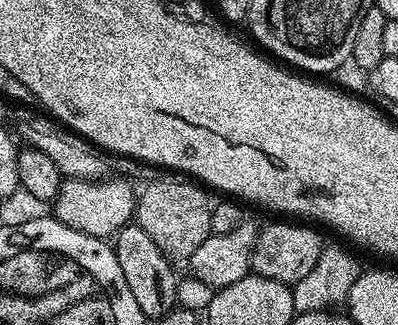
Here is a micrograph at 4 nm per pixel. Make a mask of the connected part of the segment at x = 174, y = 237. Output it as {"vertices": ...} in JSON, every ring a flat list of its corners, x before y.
{"vertices":[[188,179,180,180,184,181,152,181,141,193,139,190,136,197,135,224,140,225,142,231,146,231,146,235,150,235,150,239,154,239,154,243,158,243,164,256,169,259,177,259,176,257,190,259,194,255,194,251,198,251,198,247,202,247,202,243,206,243,206,239,213,236,210,215,214,201,213,198,208,198,209,190,203,184,193,183]]}

